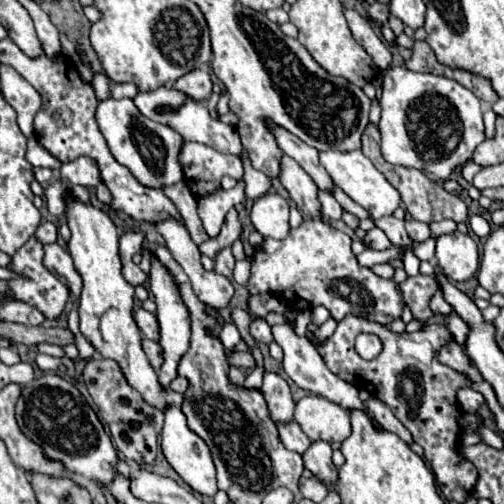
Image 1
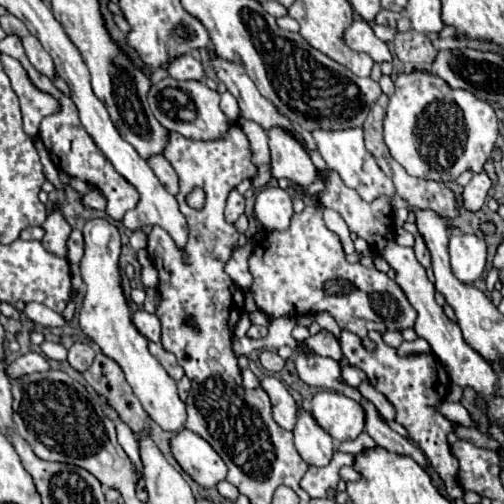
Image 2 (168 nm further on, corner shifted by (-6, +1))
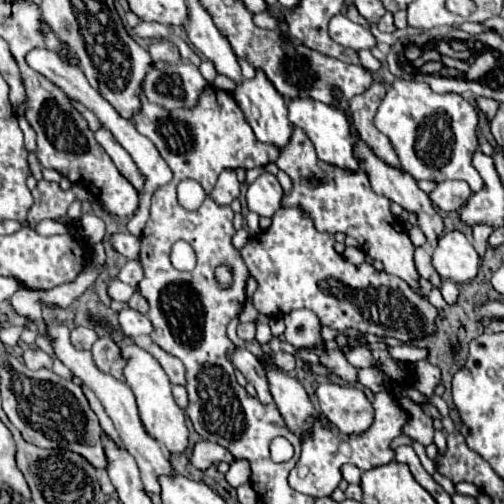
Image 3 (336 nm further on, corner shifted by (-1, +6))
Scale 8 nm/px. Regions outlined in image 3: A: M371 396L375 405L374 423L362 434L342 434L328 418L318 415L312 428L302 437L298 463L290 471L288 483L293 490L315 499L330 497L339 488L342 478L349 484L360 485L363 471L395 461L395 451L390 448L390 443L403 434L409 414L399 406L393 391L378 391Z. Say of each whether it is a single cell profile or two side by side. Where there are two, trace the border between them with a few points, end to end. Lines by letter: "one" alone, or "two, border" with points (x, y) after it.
A: two, border (362, 471), (357, 466), (347, 463), (340, 470), (343, 477)

